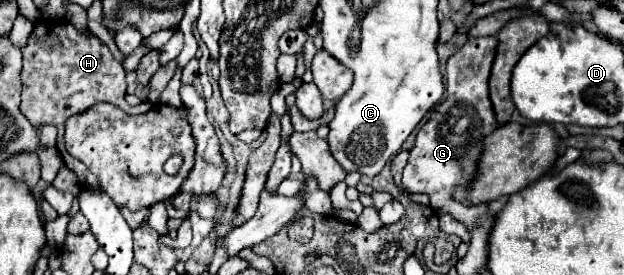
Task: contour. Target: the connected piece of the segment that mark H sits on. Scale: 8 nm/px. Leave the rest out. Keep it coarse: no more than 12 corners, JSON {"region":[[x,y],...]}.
{"region":[[40,20],[22,50],[22,114],[58,128],[82,188],[98,178],[64,144],[64,124],[98,102],[126,114],[126,70],[96,36]]}

